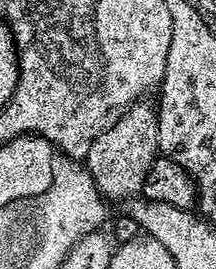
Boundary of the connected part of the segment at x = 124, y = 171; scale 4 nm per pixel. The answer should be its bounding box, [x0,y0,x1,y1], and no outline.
[85,100,160,200]

